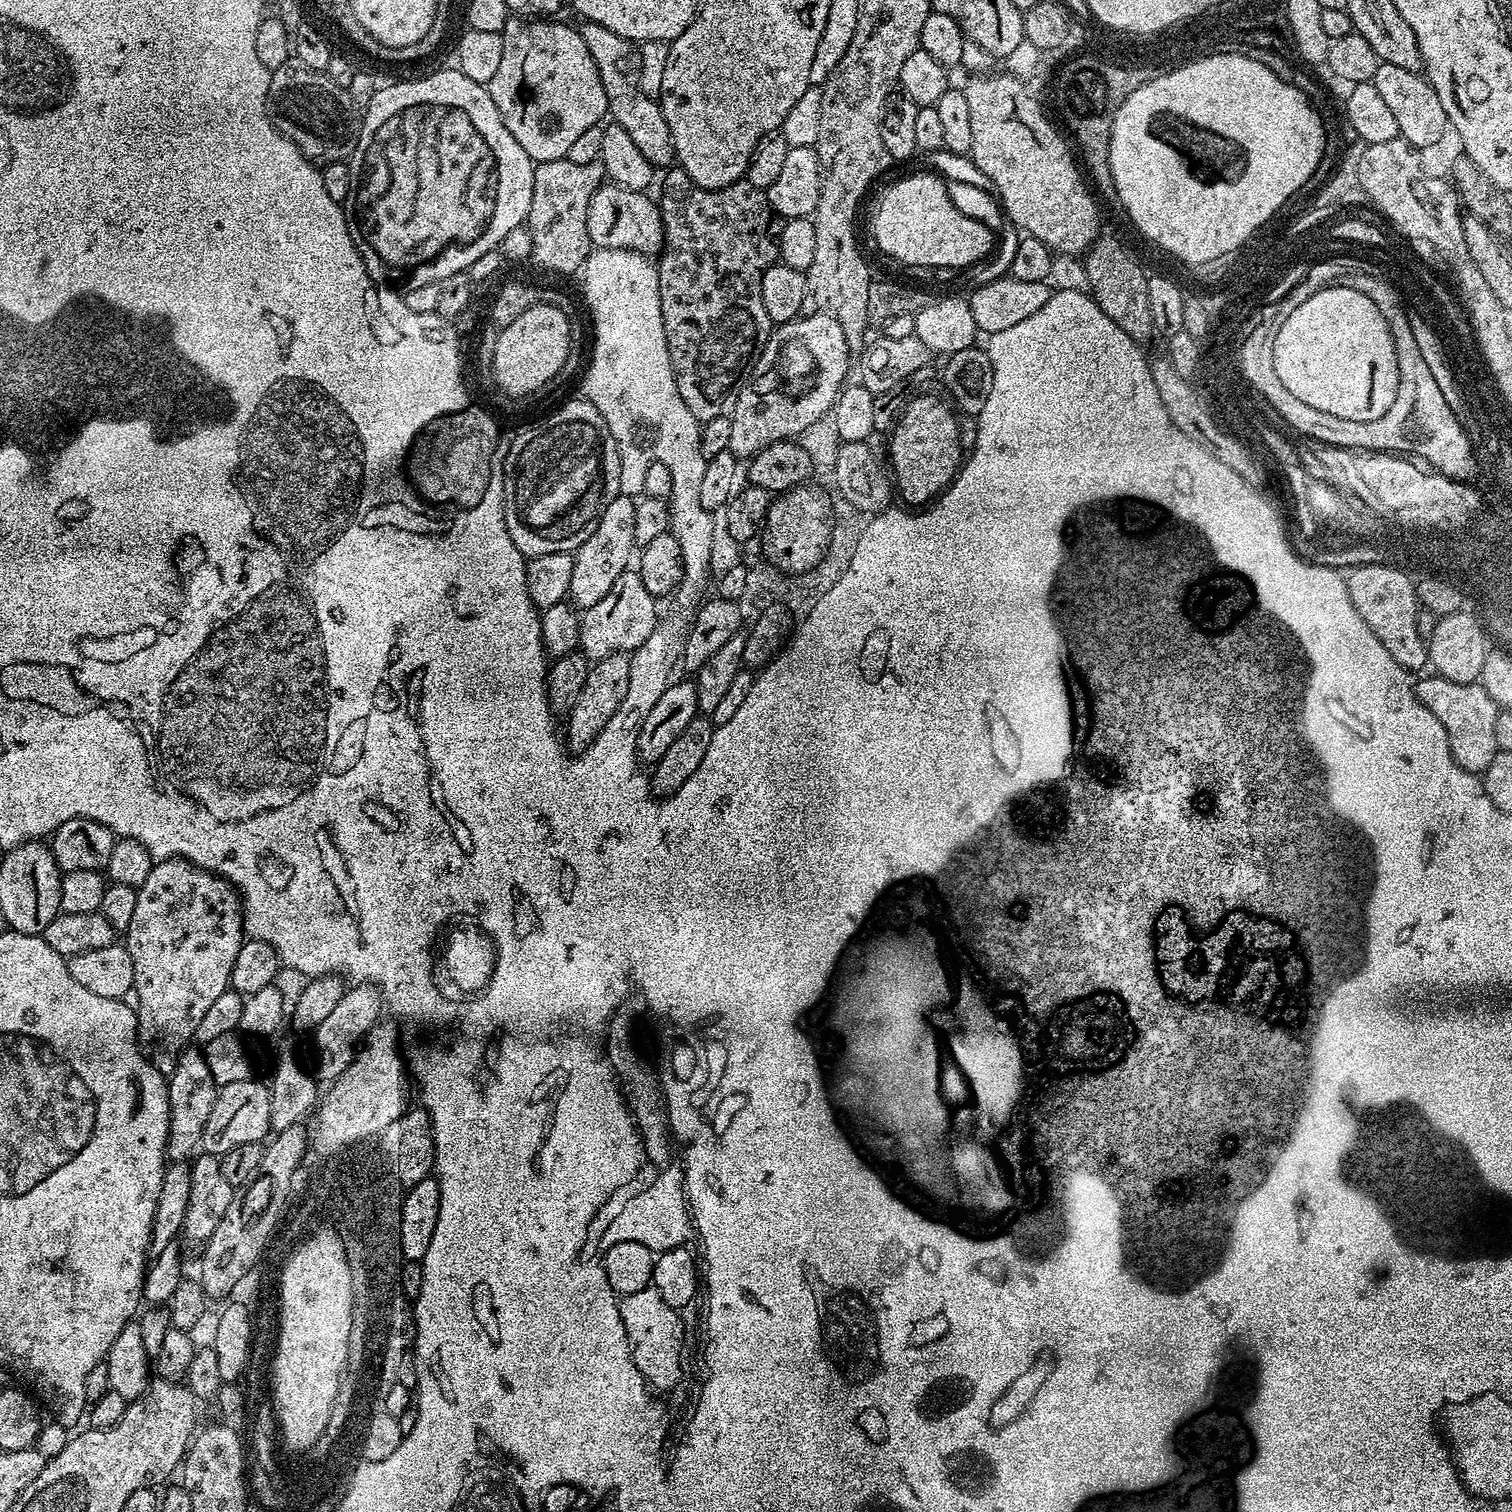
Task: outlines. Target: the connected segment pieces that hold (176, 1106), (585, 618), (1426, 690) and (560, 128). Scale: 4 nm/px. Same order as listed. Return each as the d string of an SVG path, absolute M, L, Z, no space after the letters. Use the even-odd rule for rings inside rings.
M196 1046L185 1047L175 1059L176 1064L171 1076L168 1076L168 1147L167 1157L171 1161L191 1159L200 1145L202 1130L214 1108L218 1086L213 1081L209 1066L204 1060L203 1051ZM196 1063L193 1072L187 1072L187 1064Z
M629 570L624 572L610 586L610 594L602 598L602 602L594 602L594 606L583 609L580 617L580 642L579 651L584 653L589 661L595 662L606 658L615 652L636 651L646 638L656 629L658 615L656 616L657 597L646 590L639 571Z
M1428 674L1425 680L1417 679L1414 687L1416 697L1422 706L1426 706L1430 714L1438 718L1438 722L1442 722L1452 747L1454 762L1458 762L1462 770L1483 774L1490 766L1490 762L1494 762L1498 751L1495 742L1495 720L1498 709L1490 694L1486 694L1486 690L1478 682L1459 684L1435 674Z
M510 18L506 22L502 33L502 62L498 65L498 71L494 78L486 86L490 98L494 98L494 106L498 106L498 114L502 114L502 122L506 122L506 130L514 134L514 142L526 150L526 154L534 162L550 162L562 160L567 157L571 144L583 134L587 128L600 124L608 116L608 99L606 90L602 86L602 78L598 78L598 66L594 66L594 58L590 58L590 50L586 50L586 44L582 42L579 31L568 24L555 24L552 18Z

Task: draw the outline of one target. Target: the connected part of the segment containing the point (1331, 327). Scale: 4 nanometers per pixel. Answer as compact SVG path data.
M1329 286L1306 298L1306 302L1282 322L1273 354L1283 386L1294 398L1302 398L1306 406L1314 406L1314 410L1327 410L1338 414L1338 418L1354 418L1354 422L1370 422L1370 418L1382 418L1382 414L1390 410L1390 402L1394 402L1398 390L1398 362L1392 335L1378 306L1357 289Z

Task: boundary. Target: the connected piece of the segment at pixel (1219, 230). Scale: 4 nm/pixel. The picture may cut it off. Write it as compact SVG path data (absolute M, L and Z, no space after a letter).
M1224 54L1223 59L1206 60L1193 65L1176 75L1165 77L1149 84L1141 92L1136 92L1119 114L1119 120L1112 125L1110 134L1110 170L1116 187L1115 199L1128 211L1136 228L1148 240L1153 240L1169 257L1176 254L1188 257L1188 260L1208 260L1217 257L1217 253L1227 252L1233 245L1240 243L1244 236L1261 220L1266 219L1280 201L1292 192L1296 185L1313 179L1317 175L1316 167L1324 156L1324 119L1320 117L1317 105L1303 96L1294 86L1290 86L1278 74L1274 74L1262 62L1254 62L1247 54Z

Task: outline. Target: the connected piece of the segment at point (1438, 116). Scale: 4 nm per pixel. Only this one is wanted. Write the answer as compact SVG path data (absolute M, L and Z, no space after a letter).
M1382 62L1370 82L1394 114L1400 131L1399 139L1407 144L1429 150L1443 138L1444 131L1449 131L1448 115L1446 110L1442 110L1442 101L1438 98L1434 86L1420 72L1402 70L1402 66L1390 66Z

